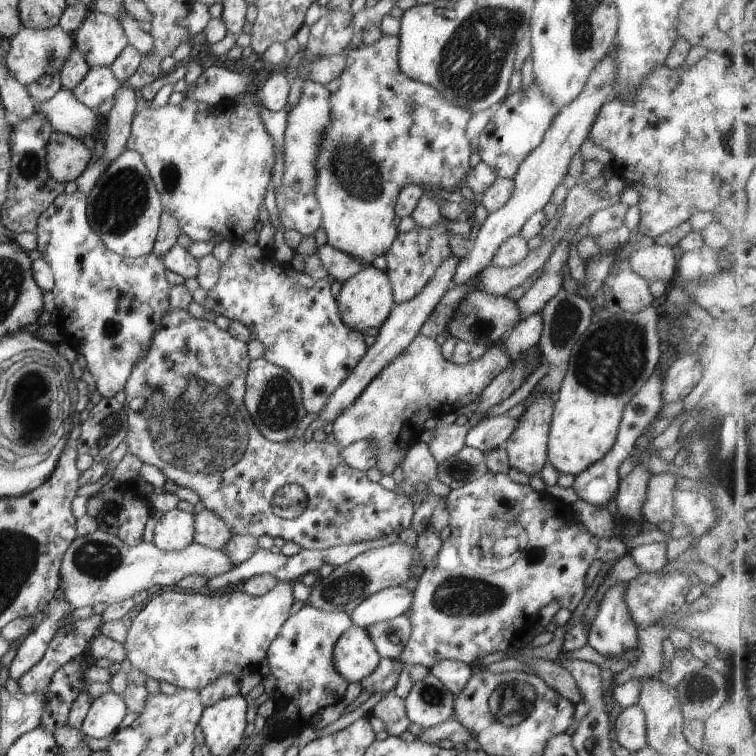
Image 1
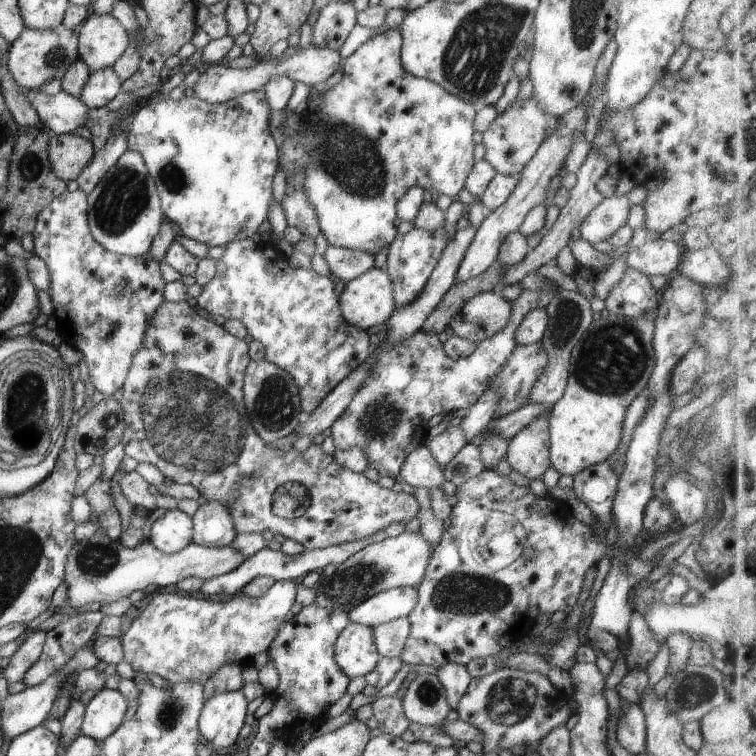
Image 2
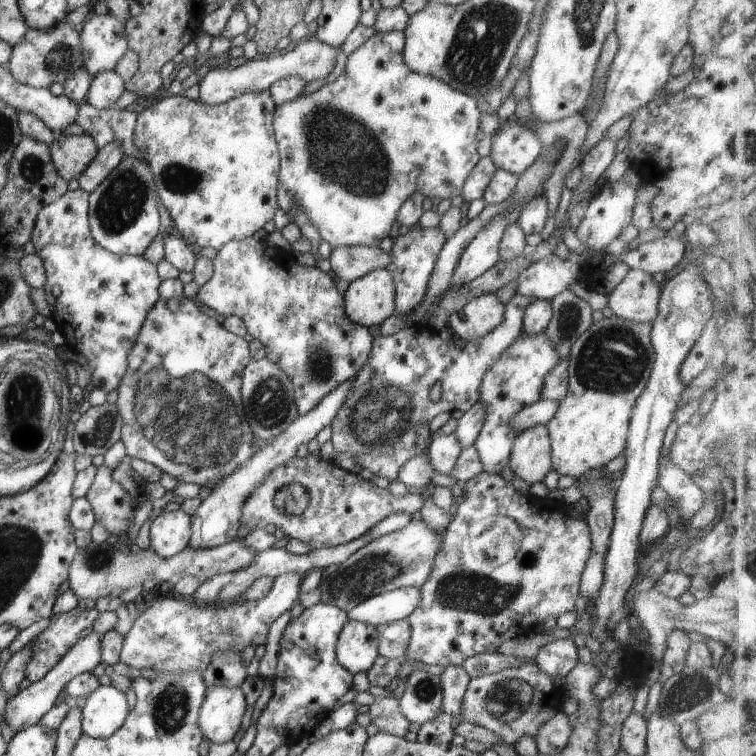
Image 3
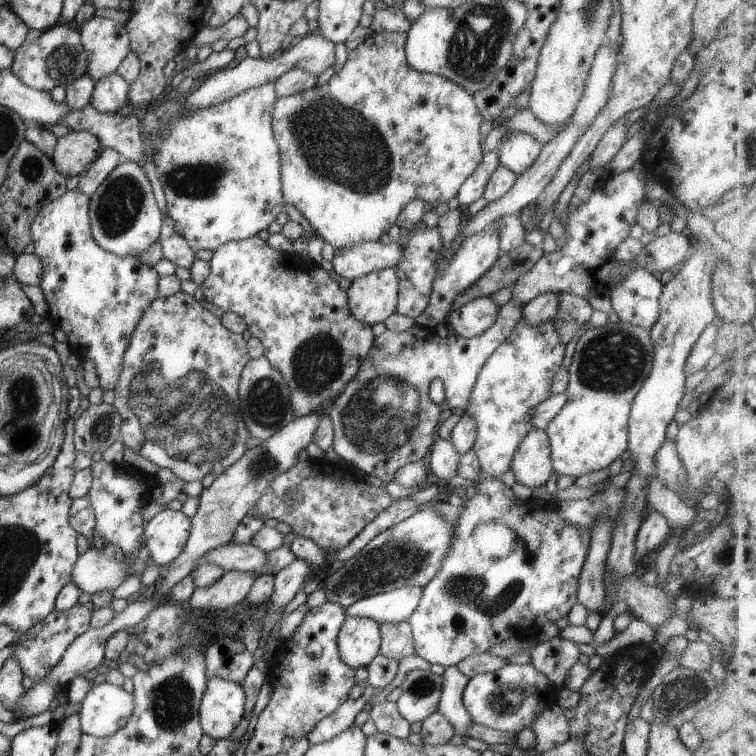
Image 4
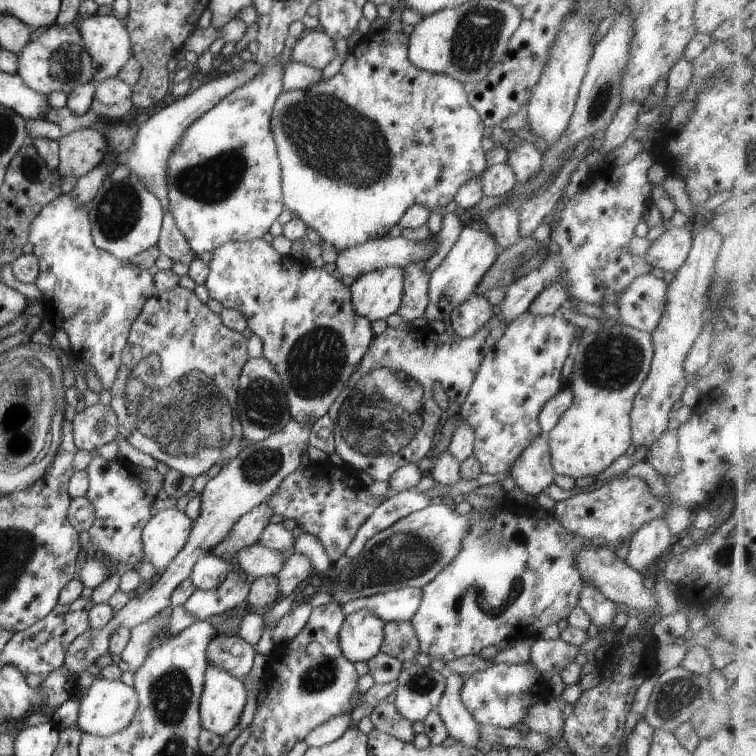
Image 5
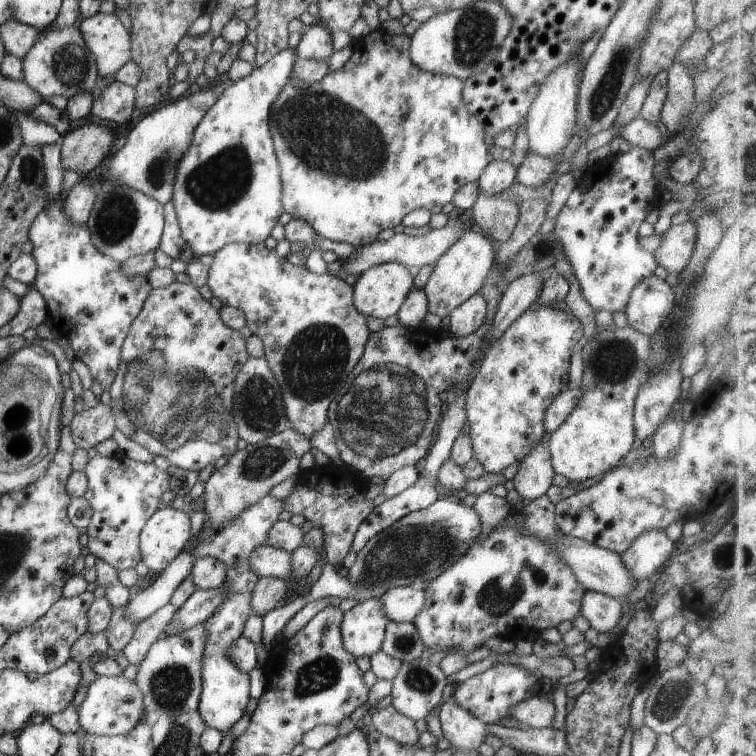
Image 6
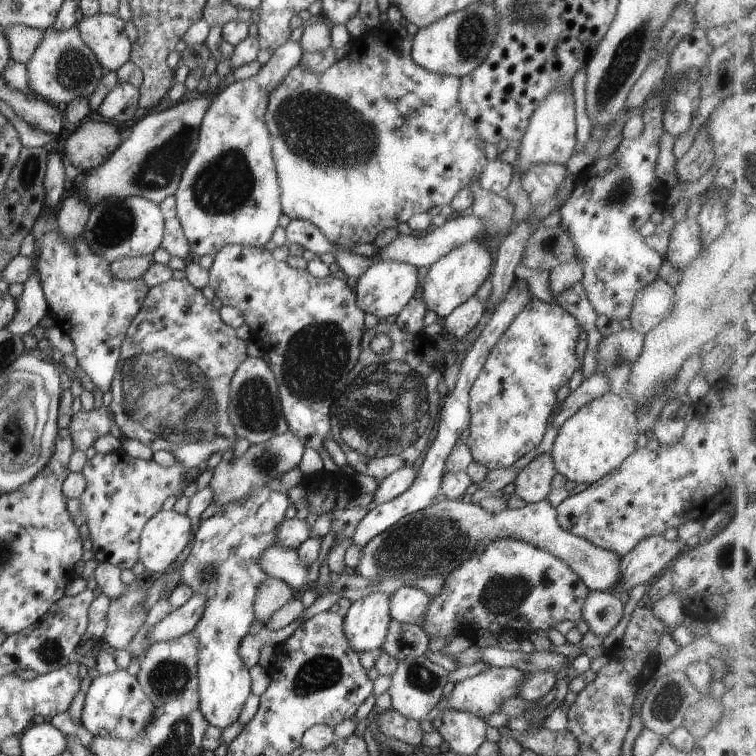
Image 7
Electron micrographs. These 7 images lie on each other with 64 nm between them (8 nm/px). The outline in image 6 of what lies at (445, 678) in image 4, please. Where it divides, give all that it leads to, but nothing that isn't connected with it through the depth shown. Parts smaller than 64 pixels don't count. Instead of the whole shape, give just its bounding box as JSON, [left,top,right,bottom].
[437,697,487,750]

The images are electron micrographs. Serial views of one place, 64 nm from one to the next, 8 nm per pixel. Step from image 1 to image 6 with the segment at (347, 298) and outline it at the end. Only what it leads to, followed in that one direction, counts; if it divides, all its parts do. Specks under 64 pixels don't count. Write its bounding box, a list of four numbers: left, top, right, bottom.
[352,263,414,318]

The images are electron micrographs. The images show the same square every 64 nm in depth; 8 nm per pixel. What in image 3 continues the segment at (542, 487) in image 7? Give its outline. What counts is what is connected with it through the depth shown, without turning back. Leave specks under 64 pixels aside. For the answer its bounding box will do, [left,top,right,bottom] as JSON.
[508,426,552,485]

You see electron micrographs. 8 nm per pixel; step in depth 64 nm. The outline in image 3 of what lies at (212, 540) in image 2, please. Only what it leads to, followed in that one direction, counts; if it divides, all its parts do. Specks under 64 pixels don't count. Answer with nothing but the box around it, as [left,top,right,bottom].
[188,378,353,550]

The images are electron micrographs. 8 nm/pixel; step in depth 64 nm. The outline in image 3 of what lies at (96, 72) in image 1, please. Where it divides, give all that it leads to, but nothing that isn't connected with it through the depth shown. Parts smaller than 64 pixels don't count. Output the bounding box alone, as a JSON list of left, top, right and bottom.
[85,71,125,109]

